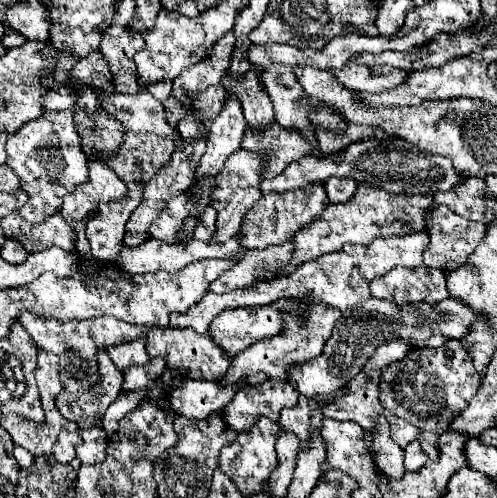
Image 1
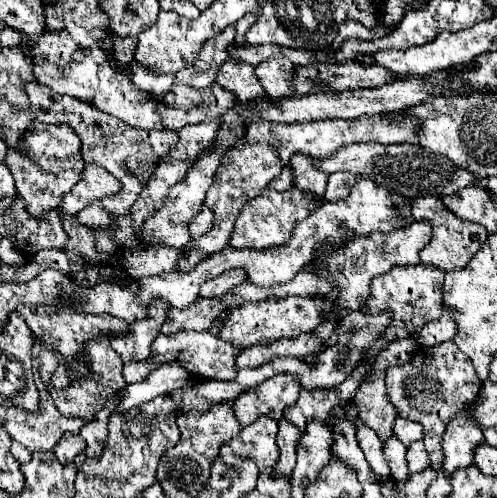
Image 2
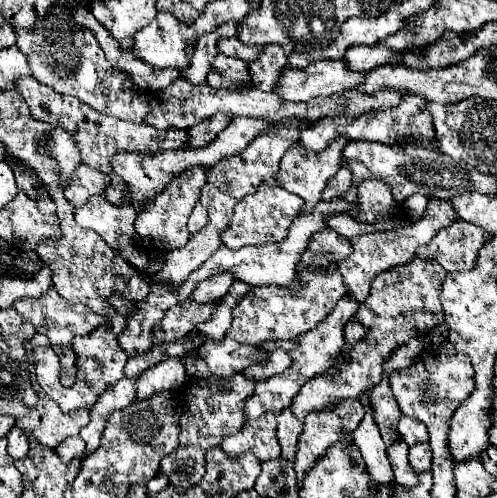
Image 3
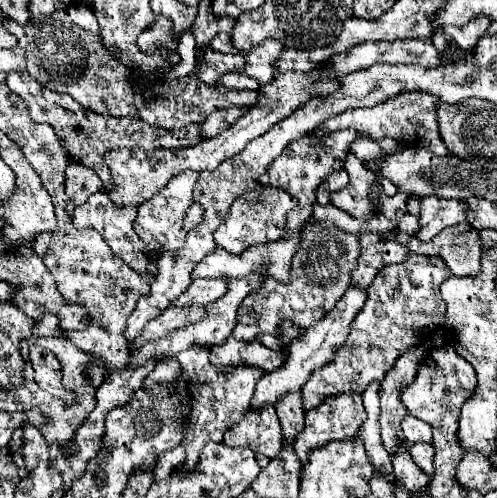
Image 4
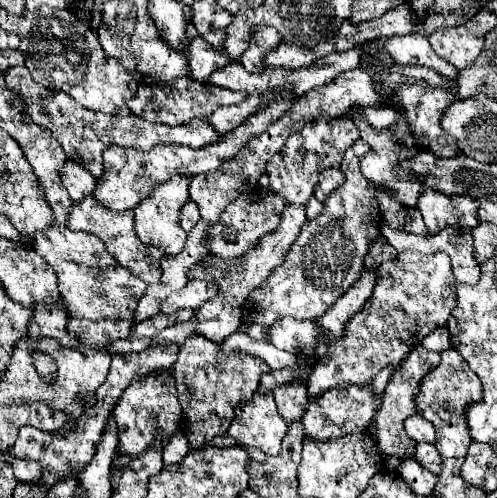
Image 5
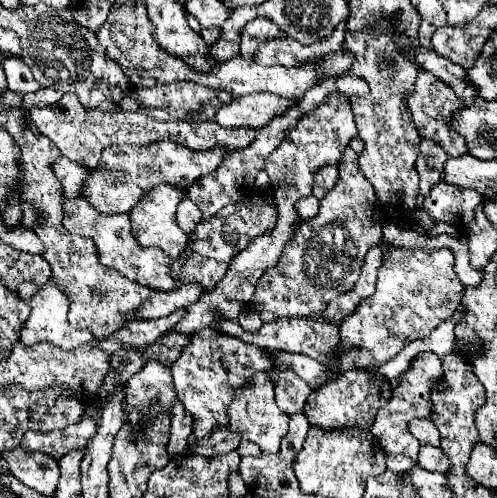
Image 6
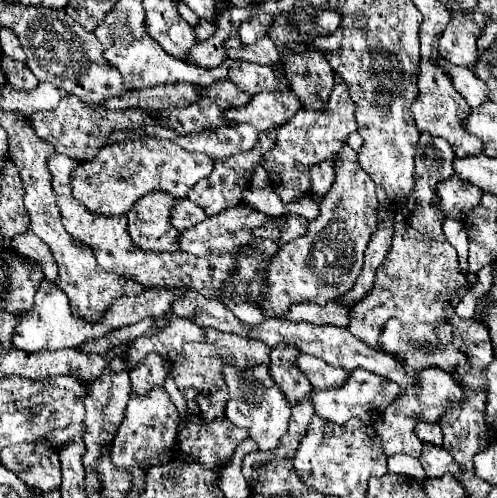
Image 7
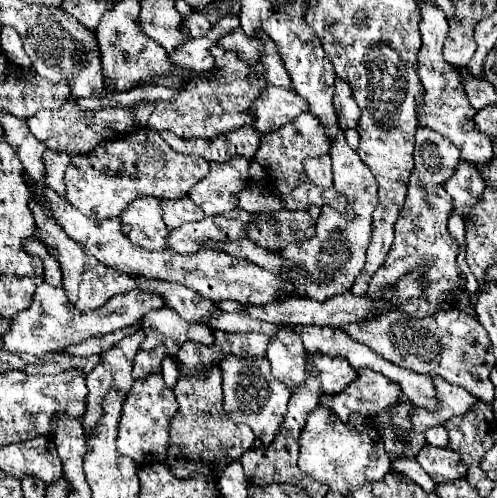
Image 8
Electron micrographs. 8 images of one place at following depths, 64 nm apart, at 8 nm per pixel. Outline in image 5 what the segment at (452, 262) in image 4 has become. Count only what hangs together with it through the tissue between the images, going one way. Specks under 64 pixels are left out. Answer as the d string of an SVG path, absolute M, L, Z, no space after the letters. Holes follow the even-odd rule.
M450 226L434 236L414 236L402 230L384 228L380 230L384 238L396 250L416 250L422 254L446 252L452 260L452 270L456 280L466 284L476 284L480 278L480 264L474 260L474 244L472 244L472 228L468 226Z

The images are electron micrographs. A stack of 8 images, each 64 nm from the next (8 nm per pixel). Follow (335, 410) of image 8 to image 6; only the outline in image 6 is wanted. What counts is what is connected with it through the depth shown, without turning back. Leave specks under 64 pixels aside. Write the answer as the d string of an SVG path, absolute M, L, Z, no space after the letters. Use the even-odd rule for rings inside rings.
M344 372L336 380L324 384L324 388L314 390L308 400L304 414L308 416L310 426L336 430L336 428L364 428L368 430L374 424L376 412L388 402L390 398L390 384L382 382L378 376L368 372Z

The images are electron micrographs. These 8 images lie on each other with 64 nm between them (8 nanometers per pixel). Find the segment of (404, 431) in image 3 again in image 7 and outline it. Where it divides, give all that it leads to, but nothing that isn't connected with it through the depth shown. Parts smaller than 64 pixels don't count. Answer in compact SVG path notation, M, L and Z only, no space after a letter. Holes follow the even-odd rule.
M418 422L414 432L422 442L432 446L442 446L442 430L436 422Z

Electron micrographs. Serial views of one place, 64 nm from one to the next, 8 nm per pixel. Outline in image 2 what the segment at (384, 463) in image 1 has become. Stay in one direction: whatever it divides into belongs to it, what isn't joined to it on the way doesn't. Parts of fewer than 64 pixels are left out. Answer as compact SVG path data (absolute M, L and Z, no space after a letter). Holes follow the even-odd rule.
M390 436L384 444L384 458L392 470L392 478L394 480L406 480L408 476L408 466L406 466L406 446L402 442L398 442L394 436Z

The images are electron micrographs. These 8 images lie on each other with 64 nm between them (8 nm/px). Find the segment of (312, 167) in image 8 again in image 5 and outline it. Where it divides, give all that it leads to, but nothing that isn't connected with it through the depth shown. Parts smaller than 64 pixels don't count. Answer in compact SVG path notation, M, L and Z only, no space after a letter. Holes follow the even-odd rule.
M330 168L330 170L324 170L320 174L320 182L316 186L316 192L314 196L324 202L328 198L328 194L332 190L336 190L340 184L344 184L344 172L340 172L340 168Z

